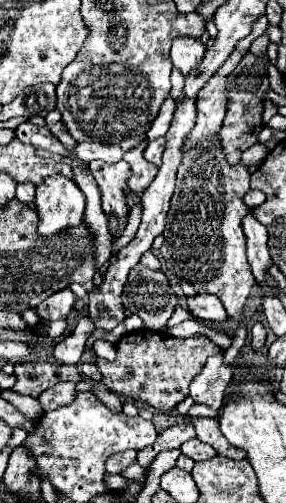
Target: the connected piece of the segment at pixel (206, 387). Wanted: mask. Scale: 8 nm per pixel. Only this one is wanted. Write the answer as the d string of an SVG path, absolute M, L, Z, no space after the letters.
M224 349L212 355L206 367L190 383L190 397L196 403L204 403L212 409L220 409L224 401L224 387L232 379L232 367L224 361Z

